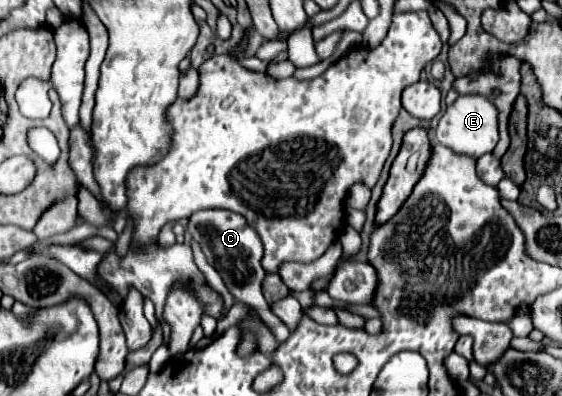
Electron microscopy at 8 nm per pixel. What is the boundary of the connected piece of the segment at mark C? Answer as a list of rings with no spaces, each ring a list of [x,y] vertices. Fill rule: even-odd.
[[[224,209],[196,211],[190,217],[188,233],[192,235],[192,239],[196,239],[202,245],[202,251],[204,251],[208,263],[222,275],[222,279],[228,285],[234,299],[242,301],[246,305],[252,305],[258,311],[258,315],[264,317],[270,309],[260,291],[260,283],[266,275],[260,265],[262,241],[254,233],[254,229],[246,223],[246,219],[234,211],[224,211]]]

